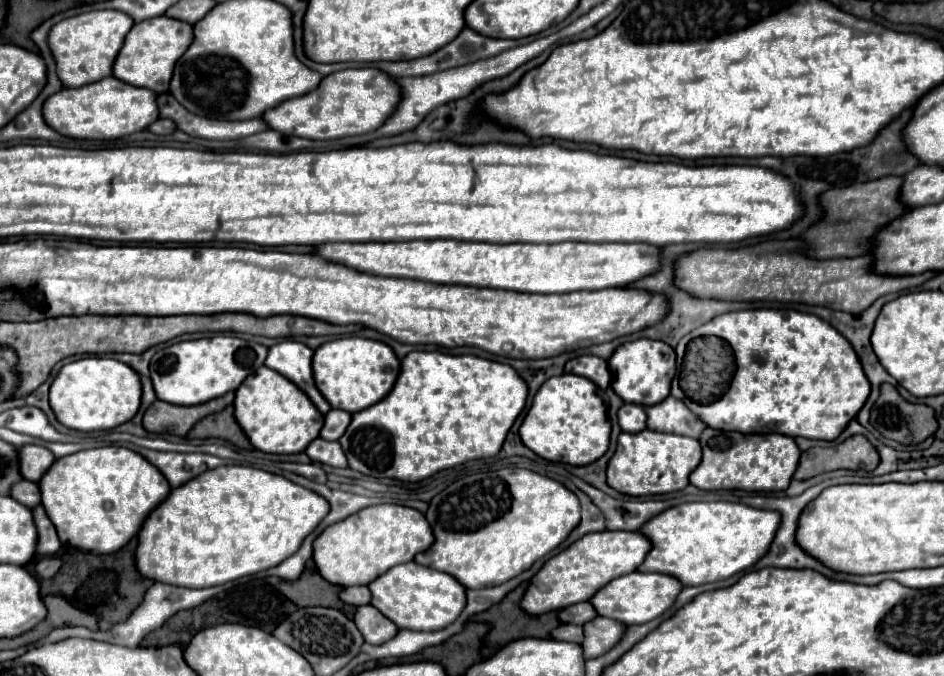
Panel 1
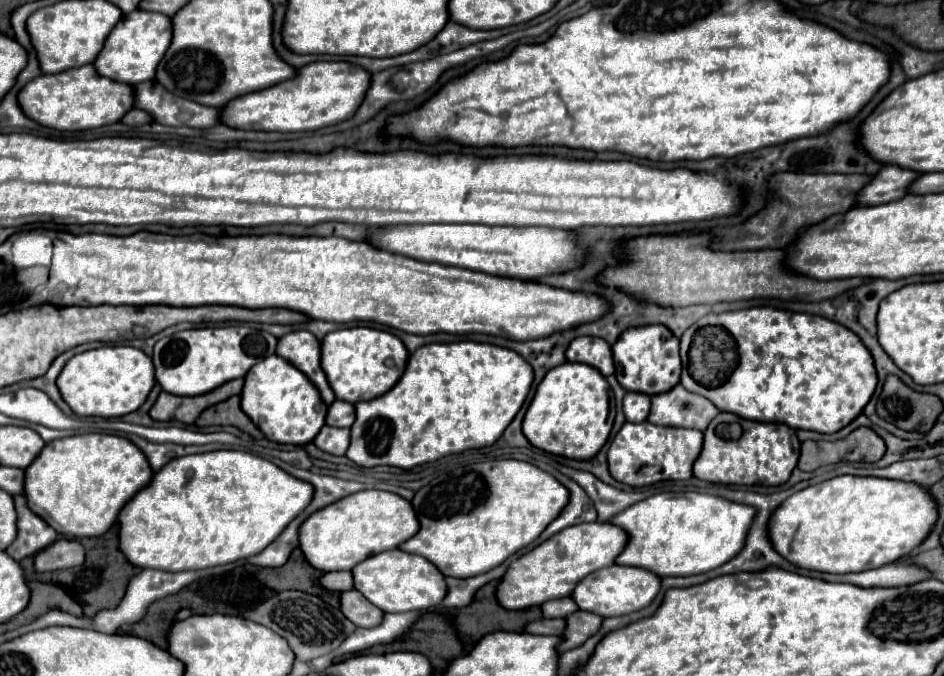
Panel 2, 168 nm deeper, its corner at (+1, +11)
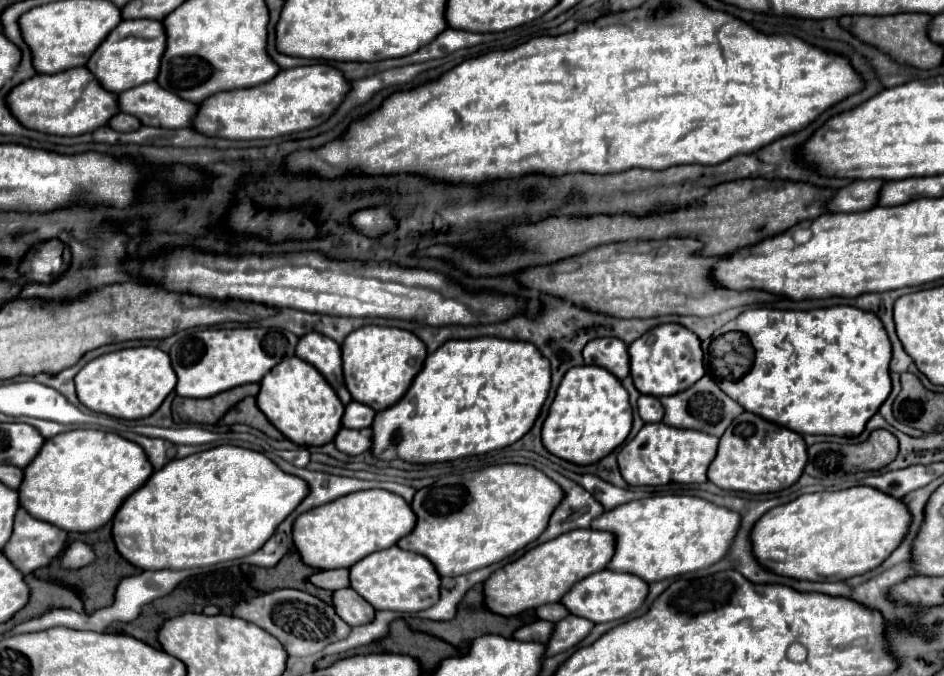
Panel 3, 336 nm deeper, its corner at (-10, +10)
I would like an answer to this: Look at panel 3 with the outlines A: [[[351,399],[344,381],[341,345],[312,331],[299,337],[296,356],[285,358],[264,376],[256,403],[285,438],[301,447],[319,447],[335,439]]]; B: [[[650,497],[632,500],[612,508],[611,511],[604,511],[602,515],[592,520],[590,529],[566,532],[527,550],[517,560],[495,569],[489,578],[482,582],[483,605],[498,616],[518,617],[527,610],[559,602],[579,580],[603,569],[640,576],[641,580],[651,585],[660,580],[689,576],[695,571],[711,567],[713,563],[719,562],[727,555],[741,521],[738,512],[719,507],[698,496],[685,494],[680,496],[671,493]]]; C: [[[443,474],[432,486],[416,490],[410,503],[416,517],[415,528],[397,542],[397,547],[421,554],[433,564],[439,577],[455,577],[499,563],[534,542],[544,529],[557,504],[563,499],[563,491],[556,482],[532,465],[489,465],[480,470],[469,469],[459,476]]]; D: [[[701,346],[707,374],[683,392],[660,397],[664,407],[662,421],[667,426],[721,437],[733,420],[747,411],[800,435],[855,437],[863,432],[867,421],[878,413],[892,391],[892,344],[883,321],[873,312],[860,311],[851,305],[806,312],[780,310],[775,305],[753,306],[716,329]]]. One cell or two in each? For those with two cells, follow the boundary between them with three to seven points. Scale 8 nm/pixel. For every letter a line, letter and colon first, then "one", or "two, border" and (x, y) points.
A: two, border (296, 356), (310, 363), (345, 405)
B: two, border (590, 529), (608, 531), (614, 538), (613, 553), (605, 566), (606, 568)
C: one
D: two, border (707, 374), (726, 393), (745, 411)

